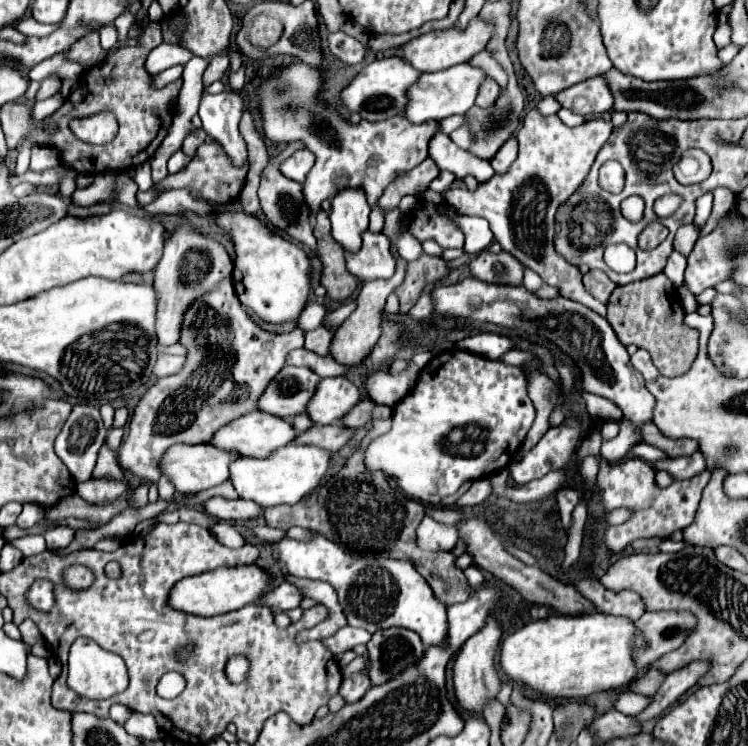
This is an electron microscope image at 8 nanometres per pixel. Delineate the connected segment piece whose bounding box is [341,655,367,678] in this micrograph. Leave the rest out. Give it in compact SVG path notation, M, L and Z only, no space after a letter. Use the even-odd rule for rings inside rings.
M359 655L351 663L341 668L342 676L349 677L352 674L361 671L366 665L366 656Z

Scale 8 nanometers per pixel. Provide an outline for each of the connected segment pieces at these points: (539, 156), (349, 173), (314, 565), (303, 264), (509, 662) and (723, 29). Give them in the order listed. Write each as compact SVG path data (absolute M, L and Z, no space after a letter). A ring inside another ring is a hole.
M536 108L530 110L524 118L524 124L522 128L516 132L516 140L518 140L518 158L516 162L512 164L512 168L508 170L508 174L504 176L494 176L492 180L488 180L486 184L480 184L478 190L470 192L468 188L448 188L446 192L434 192L434 190L426 190L420 200L428 200L432 204L440 204L440 202L446 202L448 206L452 206L458 214L464 214L464 216L482 216L490 222L490 228L496 236L496 240L500 242L502 250L504 252L510 252L514 258L518 258L524 266L532 268L546 284L550 286L556 286L560 290L560 296L568 298L568 300L574 300L578 304L584 304L586 308L598 312L600 316L606 316L606 304L598 302L594 296L590 296L582 284L582 274L576 266L568 264L556 250L554 250L554 214L558 210L558 206L562 202L566 202L566 198L582 184L582 180L586 178L598 150L606 144L608 136L612 134L612 124L602 120L602 118L596 118L596 120L588 120L584 122L582 126L576 126L576 128L570 128L566 124L562 124L562 120L558 120L558 116L542 116Z
M292 64L266 78L260 88L264 132L272 142L300 140L316 156L314 168L304 182L304 198L312 214L320 210L320 202L334 196L346 186L360 186L368 196L368 204L376 204L384 188L398 176L398 172L410 172L428 156L428 142L438 132L436 122L412 124L404 116L350 124L334 110L328 110L318 100L322 88L322 74L306 64Z
M320 532L310 534L312 538L308 542L290 538L280 540L280 556L292 576L322 580L334 586L348 626L364 628L370 634L382 628L400 626L418 632L426 648L434 644L446 648L446 608L434 598L428 582L416 572L416 568L408 560L352 558L326 536L320 536Z
M242 210L238 212L216 212L216 224L228 234L228 238L232 240L232 246L234 246L234 272L232 272L232 278L234 278L234 288L236 288L236 294L240 298L240 302L250 310L254 312L258 318L266 320L266 322L288 322L288 320L298 320L298 316L302 314L304 310L304 304L306 304L306 298L308 298L308 290L311 288L310 278L308 278L308 272L310 272L311 265L302 250L302 246L298 242L290 242L290 240L284 240L282 236L272 236L268 226L262 224L256 216L250 216Z
M554 614L544 620L534 620L506 636L500 644L500 668L508 680L520 682L522 686L542 694L546 700L570 700L570 698L586 698L594 692L628 686L636 678L636 666L632 662L632 646L644 646L644 640L636 636L636 626L632 626L626 618L606 616L606 614L580 614L580 616L562 616Z
M728 24L716 28L716 32L714 32L714 44L716 44L716 48L724 48L724 46L730 44L730 26Z

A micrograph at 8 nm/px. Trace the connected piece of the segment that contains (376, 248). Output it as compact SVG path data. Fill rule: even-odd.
M370 230L362 232L362 248L358 252L346 252L346 268L350 274L362 278L364 282L376 278L390 278L394 274L396 258L388 252L388 240L382 234Z

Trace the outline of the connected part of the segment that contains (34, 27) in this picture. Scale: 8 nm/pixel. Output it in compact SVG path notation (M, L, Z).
M24 16L22 19L17 21L13 26L26 36L42 37L47 36L48 34L56 30L56 28L59 28L60 24L40 24L33 18L27 18L26 16Z

